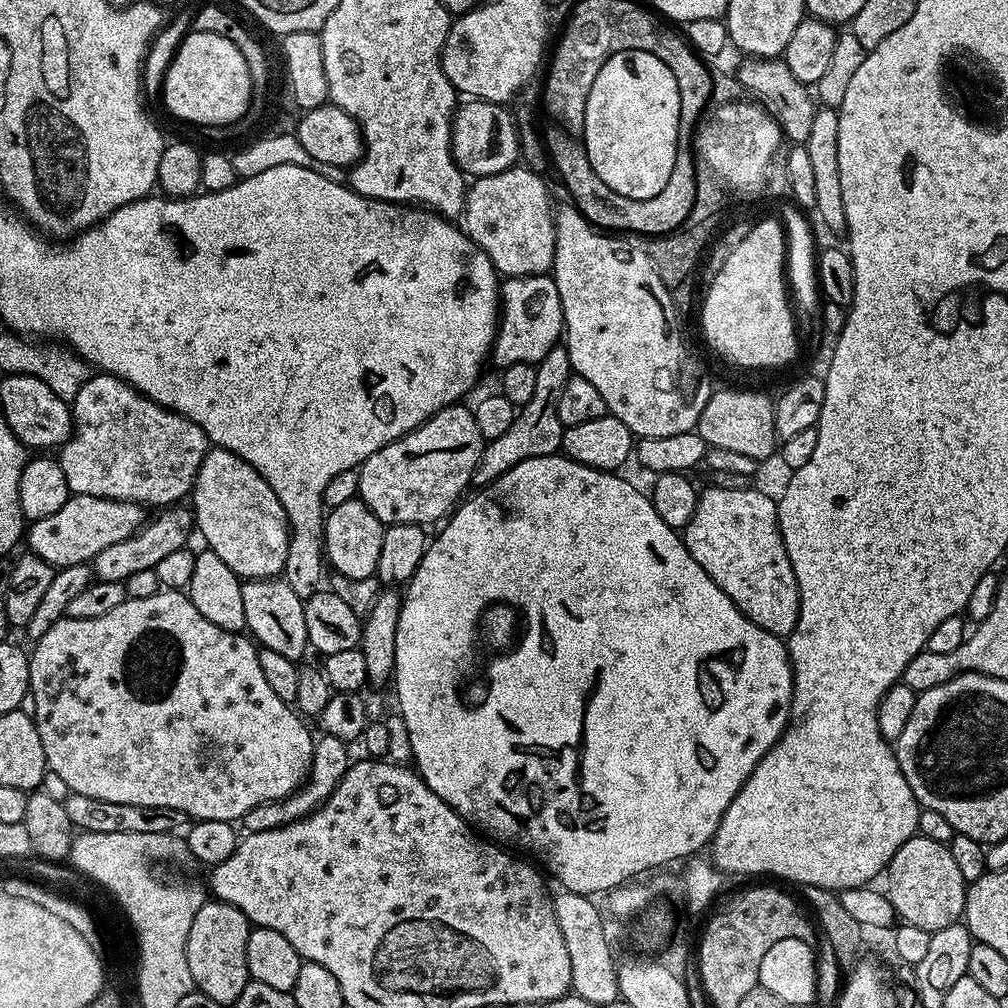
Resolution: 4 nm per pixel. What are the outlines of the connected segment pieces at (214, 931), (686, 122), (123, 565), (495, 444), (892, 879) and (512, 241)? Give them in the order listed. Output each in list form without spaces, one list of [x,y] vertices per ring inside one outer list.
[[[205,902],[201,904],[198,914],[194,914],[194,923],[186,938],[186,962],[190,966],[192,982],[199,991],[205,992],[222,1006],[231,1006],[248,985],[246,942],[252,929],[246,914],[229,904]]]
[[[684,104],[684,120],[678,118],[678,138],[676,139],[676,149],[680,151],[680,160],[674,158],[675,174],[670,174],[672,184],[666,182],[653,198],[632,199],[620,195],[614,190],[610,190],[590,164],[584,164],[587,156],[586,150],[580,152],[572,140],[552,140],[552,148],[556,148],[556,155],[550,158],[550,164],[556,167],[558,175],[564,179],[564,184],[571,196],[573,205],[583,214],[584,219],[597,229],[606,232],[619,232],[632,234],[650,234],[649,237],[667,235],[677,230],[685,224],[695,203],[695,152],[693,151],[694,133],[701,121],[696,112],[704,116],[706,110],[700,104]]]
[[[168,506],[153,516],[156,517],[153,520],[151,517],[147,526],[122,542],[114,542],[114,546],[106,546],[106,550],[102,550],[95,560],[91,561],[96,580],[123,582],[126,578],[130,578],[130,574],[139,574],[140,571],[151,568],[156,569],[162,558],[167,558],[173,550],[183,548],[189,543],[188,535],[194,532],[194,513],[191,507]]]
[[[557,346],[550,350],[550,354],[546,354],[546,358],[542,358],[536,365],[536,373],[538,378],[534,394],[530,397],[530,402],[526,402],[517,411],[514,426],[510,426],[506,434],[485,443],[482,458],[472,475],[473,485],[493,484],[499,476],[518,466],[518,462],[526,462],[526,458],[554,456],[561,451],[560,443],[564,437],[565,426],[562,418],[558,418],[558,402],[562,398],[562,390],[566,390],[566,382],[574,375],[567,347]]]
[[[919,834],[910,837],[888,864],[887,876],[886,895],[895,915],[903,923],[933,933],[957,923],[963,917],[968,890],[948,845],[930,842],[930,838]]]
[[[515,166],[498,174],[473,179],[464,197],[463,220],[466,235],[488,255],[501,277],[542,276],[551,273],[556,253],[554,203],[548,197],[548,188],[536,170],[528,166]]]

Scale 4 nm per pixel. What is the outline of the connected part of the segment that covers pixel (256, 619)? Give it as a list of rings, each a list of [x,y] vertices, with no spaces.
[[[283,578],[246,580],[242,583],[242,607],[246,609],[244,626],[251,639],[260,648],[269,648],[274,654],[282,654],[282,658],[297,662],[303,661],[304,652],[309,651],[304,603],[305,600],[290,590]]]

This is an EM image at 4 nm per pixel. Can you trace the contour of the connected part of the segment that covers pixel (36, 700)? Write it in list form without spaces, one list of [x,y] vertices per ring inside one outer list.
[[[161,590],[150,598],[124,599],[122,606],[102,614],[102,618],[70,618],[54,622],[40,640],[31,645],[28,658],[28,686],[30,689],[31,715],[42,738],[42,750],[46,754],[48,771],[57,776],[68,792],[86,794],[102,802],[121,803],[122,806],[146,806],[182,810],[193,821],[227,820],[243,821],[247,812],[261,804],[285,800],[309,779],[312,770],[312,745],[314,736],[308,733],[305,721],[270,690],[258,662],[258,648],[247,635],[227,632],[222,626],[202,618],[198,606],[183,591]]]

